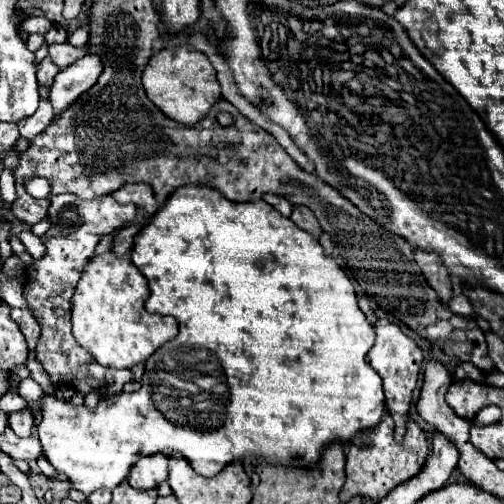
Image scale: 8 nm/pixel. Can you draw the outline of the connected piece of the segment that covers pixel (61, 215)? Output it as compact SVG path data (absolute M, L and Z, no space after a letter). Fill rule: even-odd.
M55 195L49 205L49 231L41 237L45 245L45 257L33 261L33 267L27 269L23 297L29 309L35 313L37 323L41 325L41 337L37 341L37 359L47 371L51 383L79 383L81 393L89 393L97 389L97 395L119 395L125 383L135 381L129 369L111 369L99 365L93 355L89 355L71 333L71 297L73 289L81 277L83 267L93 257L93 251L101 237L107 233L129 225L135 219L133 203L117 203L113 195L101 195L91 201L83 201L75 195ZM113 387L113 389L103 389Z

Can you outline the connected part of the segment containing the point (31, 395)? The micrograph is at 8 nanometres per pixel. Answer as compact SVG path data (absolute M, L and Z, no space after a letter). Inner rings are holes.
M21 379L21 385L19 385L19 395L23 395L23 399L27 403L35 403L39 405L39 397L41 397L41 385L37 385L37 381L33 379Z

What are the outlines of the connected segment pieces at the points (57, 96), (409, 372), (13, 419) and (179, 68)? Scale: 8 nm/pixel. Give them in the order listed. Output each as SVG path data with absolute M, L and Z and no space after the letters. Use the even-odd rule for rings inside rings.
M85 55L71 63L67 69L59 71L51 85L51 103L55 115L67 109L81 93L91 89L103 71L103 63L97 55Z
M379 319L375 323L375 331L377 331L377 341L371 347L371 351L367 353L367 361L371 363L371 367L383 379L387 411L391 413L391 417L395 421L395 437L403 439L405 425L409 421L413 389L417 385L417 377L419 377L419 369L421 369L421 361L423 361L423 353L421 353L421 349L417 347L417 343L413 339L403 335L403 331L395 323L391 323L387 319Z
M29 409L9 413L7 421L9 421L9 427L13 429L13 433L17 433L19 437L31 437L33 435L33 413Z
M193 45L181 47L165 47L155 53L143 71L143 87L147 97L173 121L195 125L221 97L221 87L215 77L215 69L209 59L193 49Z

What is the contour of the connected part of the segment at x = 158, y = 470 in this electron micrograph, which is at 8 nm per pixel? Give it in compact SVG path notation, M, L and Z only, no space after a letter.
M149 455L149 457L141 457L139 463L131 469L127 481L131 487L135 489L155 489L159 487L159 483L163 483L167 479L167 457L165 455Z

